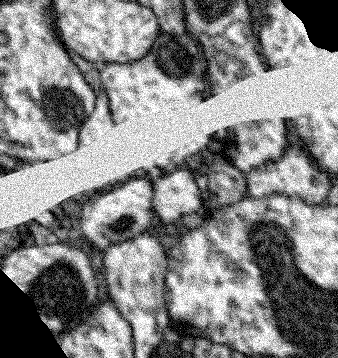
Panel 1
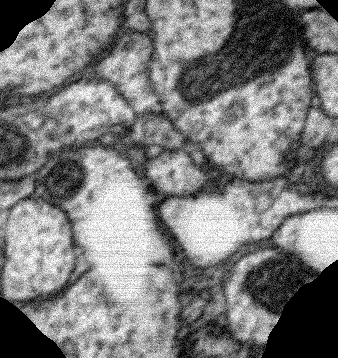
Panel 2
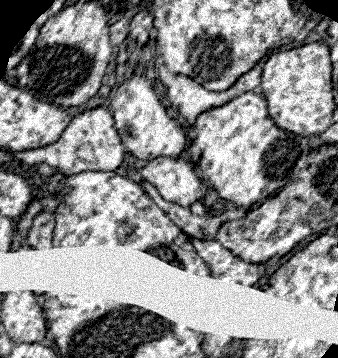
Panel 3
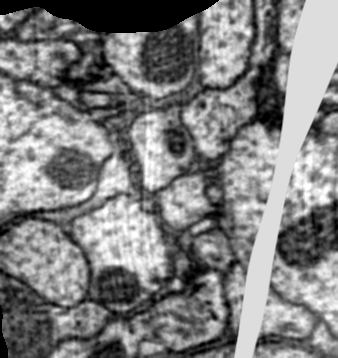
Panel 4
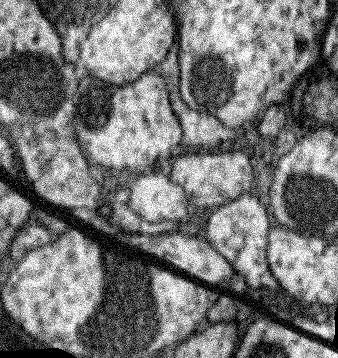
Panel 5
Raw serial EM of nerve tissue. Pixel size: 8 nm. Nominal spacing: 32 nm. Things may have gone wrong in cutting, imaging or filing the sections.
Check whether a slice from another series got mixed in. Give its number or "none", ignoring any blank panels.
none

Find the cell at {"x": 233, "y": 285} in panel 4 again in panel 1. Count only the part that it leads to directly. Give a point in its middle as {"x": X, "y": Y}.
{"x": 295, "y": 177}

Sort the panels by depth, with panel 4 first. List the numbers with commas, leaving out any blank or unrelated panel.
4, 1, 2, 3, 5

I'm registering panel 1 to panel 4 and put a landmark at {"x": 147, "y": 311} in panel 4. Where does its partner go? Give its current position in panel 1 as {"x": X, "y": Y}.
{"x": 210, "y": 60}

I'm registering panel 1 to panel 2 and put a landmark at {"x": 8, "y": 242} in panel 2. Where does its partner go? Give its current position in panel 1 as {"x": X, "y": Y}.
{"x": 117, "y": 2}

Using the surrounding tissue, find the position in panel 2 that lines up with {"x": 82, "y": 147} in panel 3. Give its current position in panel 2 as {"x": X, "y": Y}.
{"x": 263, "y": 208}

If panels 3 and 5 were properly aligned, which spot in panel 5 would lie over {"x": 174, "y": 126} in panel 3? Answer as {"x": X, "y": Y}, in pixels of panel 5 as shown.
{"x": 193, "y": 158}

